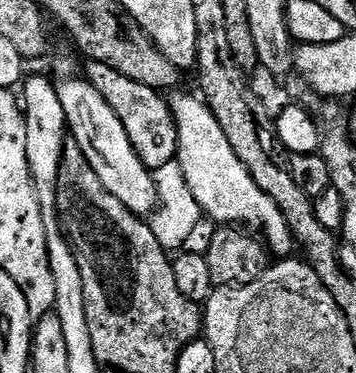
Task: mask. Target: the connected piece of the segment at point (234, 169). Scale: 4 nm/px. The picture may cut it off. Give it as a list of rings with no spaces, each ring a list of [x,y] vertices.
[[[174,90],[168,96],[169,108],[176,121],[176,160],[183,169],[188,188],[191,189],[192,196],[202,212],[208,218],[213,218],[214,224],[236,225],[238,228],[256,233],[274,256],[292,256],[295,251],[295,240],[287,225],[287,217],[283,217],[279,205],[275,205],[275,201],[271,201],[271,197],[267,197],[267,193],[263,193],[263,189],[255,185],[251,173],[247,173],[247,165],[243,165],[243,161],[235,157],[231,141],[227,141],[223,129],[219,129],[219,121],[215,121],[214,114],[204,100],[196,94],[193,96],[181,90]]]

